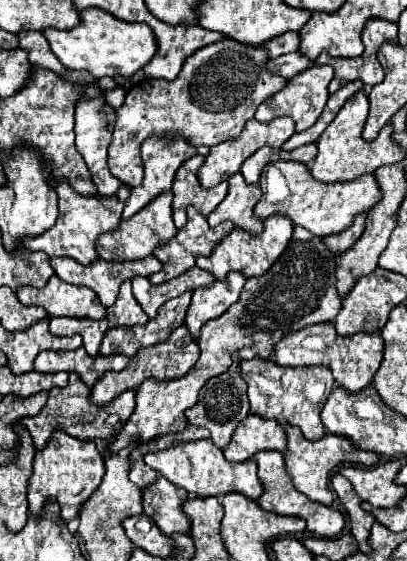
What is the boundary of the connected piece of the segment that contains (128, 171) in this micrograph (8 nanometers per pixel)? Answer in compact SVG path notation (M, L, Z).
M225 37L213 45L205 45L197 49L187 61L183 63L181 73L177 79L167 81L167 79L143 79L141 83L133 85L125 97L125 103L115 111L115 129L113 129L113 139L109 145L109 171L129 187L141 185L143 181L143 161L141 161L141 143L149 135L171 135L171 133L181 133L193 147L199 145L219 145L227 139L233 139L241 133L245 123L253 119L257 107L267 101L271 95L281 91L287 81L267 69L269 55L263 47L253 47L245 45L239 41L233 41L231 37Z

